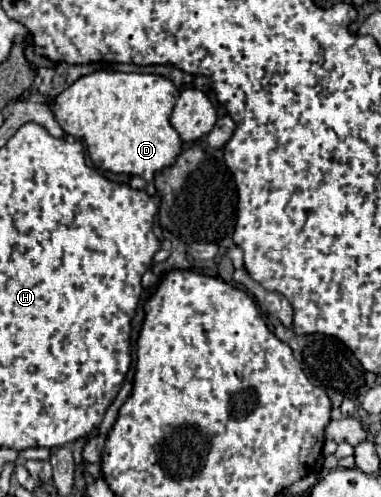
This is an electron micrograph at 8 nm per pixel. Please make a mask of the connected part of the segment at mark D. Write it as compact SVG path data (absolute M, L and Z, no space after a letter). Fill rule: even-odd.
M92 72L80 76L70 88L66 88L54 102L54 116L62 130L78 140L82 140L88 148L90 160L96 168L110 170L116 174L136 174L144 180L152 180L154 172L172 166L182 152L182 140L178 132L170 124L170 114L174 102L178 98L178 88L158 74L124 74L124 72Z

